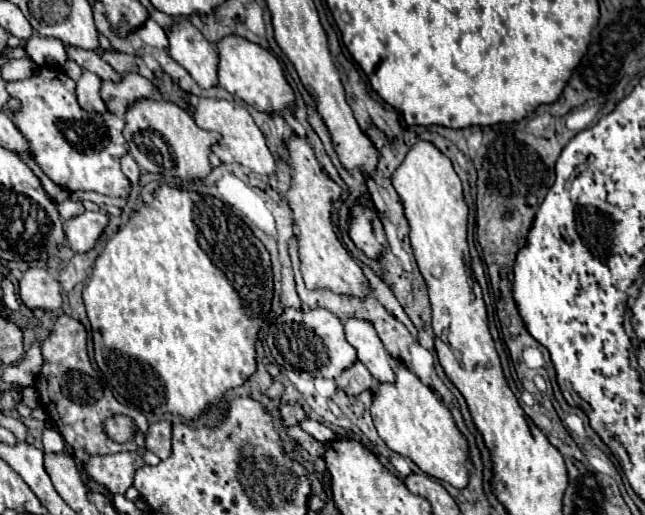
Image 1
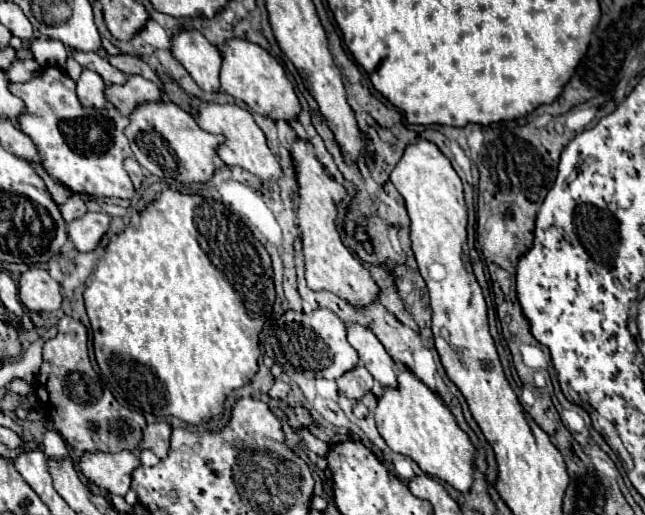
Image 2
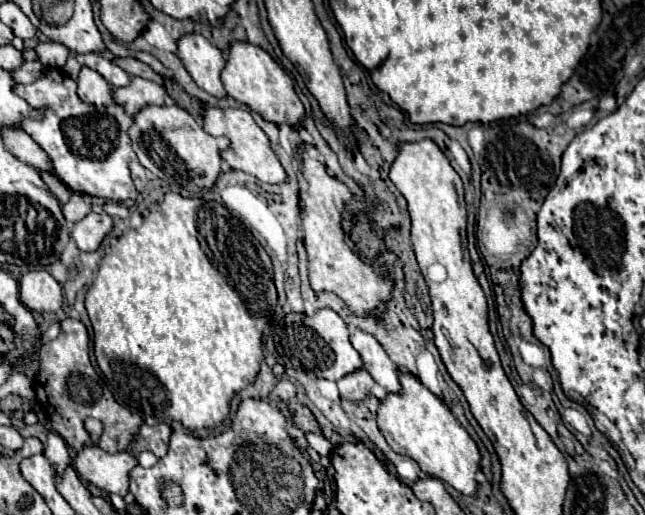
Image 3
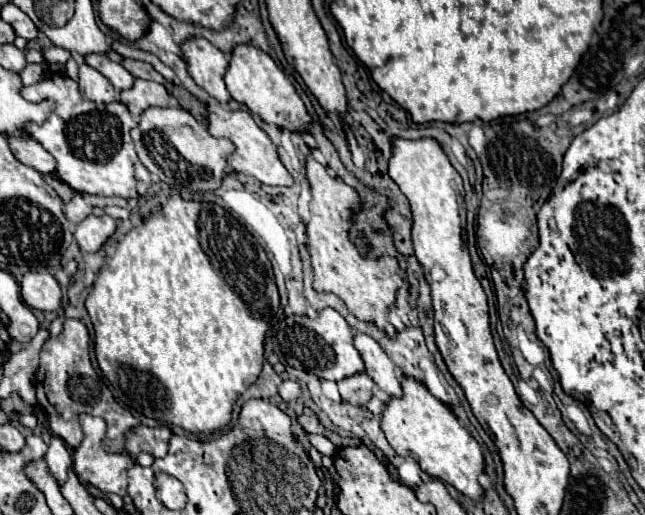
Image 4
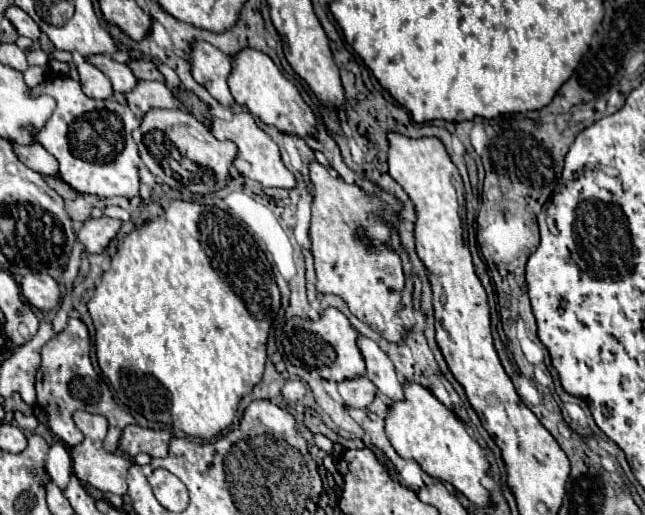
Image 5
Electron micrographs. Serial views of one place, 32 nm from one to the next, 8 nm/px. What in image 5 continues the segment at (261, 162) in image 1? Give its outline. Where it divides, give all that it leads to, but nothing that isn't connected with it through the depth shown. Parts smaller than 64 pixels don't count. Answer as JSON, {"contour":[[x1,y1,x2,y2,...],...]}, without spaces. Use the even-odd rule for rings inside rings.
{"contour":[[238,112,232,116,232,120,212,118,210,132,218,140,232,140,238,146,238,156,234,158,234,168,240,174,244,174,264,186,276,186,276,188,294,188,296,186,294,174,290,170,286,170,286,166,280,160,278,146,272,142,272,138,262,128,258,128,258,124,254,122,250,112]]}

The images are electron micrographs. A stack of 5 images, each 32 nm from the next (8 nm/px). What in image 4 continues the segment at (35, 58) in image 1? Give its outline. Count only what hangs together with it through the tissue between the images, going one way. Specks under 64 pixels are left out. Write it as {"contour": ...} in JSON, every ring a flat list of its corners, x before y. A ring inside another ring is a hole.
{"contour":[[48,46,48,48,42,48,40,50,42,56,44,56,44,62,46,64,66,64,66,60,70,58,70,52,60,48,60,46]]}

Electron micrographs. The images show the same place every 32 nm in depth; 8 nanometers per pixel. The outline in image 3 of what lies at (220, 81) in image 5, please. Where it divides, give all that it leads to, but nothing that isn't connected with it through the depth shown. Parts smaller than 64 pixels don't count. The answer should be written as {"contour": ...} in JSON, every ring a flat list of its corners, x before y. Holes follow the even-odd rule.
{"contour":[[198,32,180,36,176,40,176,46,178,46,176,56,182,60,192,80,208,94,224,98,226,92,220,82,220,72,226,62,224,54]]}

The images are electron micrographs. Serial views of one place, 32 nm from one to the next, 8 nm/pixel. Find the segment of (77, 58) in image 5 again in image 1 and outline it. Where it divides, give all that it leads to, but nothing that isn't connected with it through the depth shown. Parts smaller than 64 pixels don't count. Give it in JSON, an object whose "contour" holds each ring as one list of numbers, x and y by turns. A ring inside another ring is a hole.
{"contour":[[84,72,82,78,76,82,76,94,78,94,78,104,86,112,104,112,106,106,100,100,100,84,102,80,92,74]]}

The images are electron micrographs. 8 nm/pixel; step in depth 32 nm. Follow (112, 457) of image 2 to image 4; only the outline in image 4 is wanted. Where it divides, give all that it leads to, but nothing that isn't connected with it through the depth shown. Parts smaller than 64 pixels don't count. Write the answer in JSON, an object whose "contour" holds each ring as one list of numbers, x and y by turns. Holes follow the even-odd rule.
{"contour":[[86,414,78,415,78,420,82,420,82,430,86,432,86,438,82,442,82,446,75,449,73,454,73,468,79,480,85,484,94,484,98,490,102,492,114,492,118,496,126,496,126,488,128,488,128,470,136,464,134,458,126,452,120,454,108,454,102,450,100,442,106,430,106,424,102,418,94,418,94,416,86,416]]}

